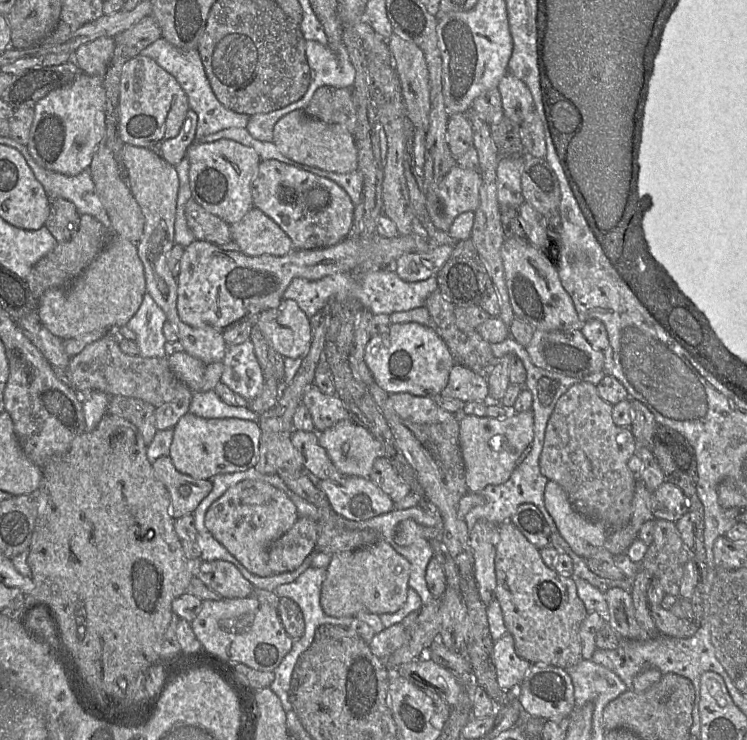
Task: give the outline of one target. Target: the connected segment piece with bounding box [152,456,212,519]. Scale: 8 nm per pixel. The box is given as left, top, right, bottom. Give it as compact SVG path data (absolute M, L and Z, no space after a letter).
M169 456L157 458L152 467L156 477L168 491L170 512L174 519L193 514L212 489L211 479L197 479L180 473Z

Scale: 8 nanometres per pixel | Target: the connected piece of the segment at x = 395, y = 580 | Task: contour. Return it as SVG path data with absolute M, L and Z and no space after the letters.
M382 539L356 551L335 554L321 586L321 608L326 615L334 618L355 618L360 612L393 614L407 600L410 570L409 561Z

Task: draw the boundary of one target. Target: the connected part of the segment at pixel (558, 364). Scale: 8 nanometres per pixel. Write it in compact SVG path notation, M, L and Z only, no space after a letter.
M580 329L535 330L526 350L535 366L569 377L581 379L604 369L603 352L594 349Z

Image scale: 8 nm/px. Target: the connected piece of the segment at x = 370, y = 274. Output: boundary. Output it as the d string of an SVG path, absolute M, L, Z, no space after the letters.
M379 269L339 272L315 281L294 278L284 292L283 299L295 300L309 319L323 309L329 300L341 303L356 300L362 309L368 310L373 315L390 315L394 312L425 306L427 298L436 290L438 290L436 276L417 282L405 282L394 270Z

